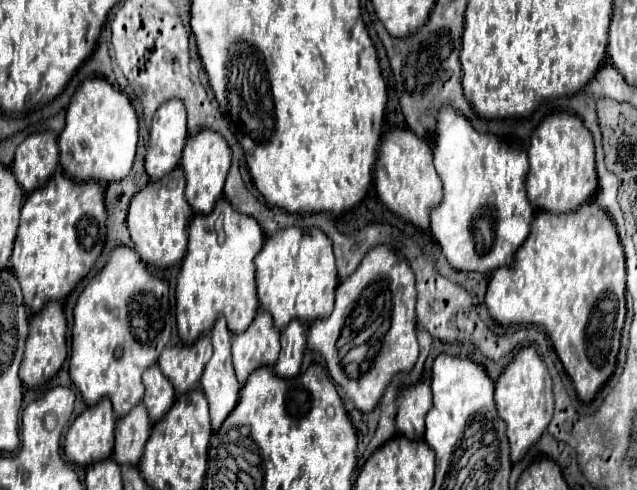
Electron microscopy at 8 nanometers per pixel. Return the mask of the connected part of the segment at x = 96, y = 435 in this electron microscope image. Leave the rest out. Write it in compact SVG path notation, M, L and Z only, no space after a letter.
M107 397L97 405L87 407L69 427L63 449L65 455L79 465L89 465L91 461L101 461L111 457L113 449L113 431L115 431L115 413Z

